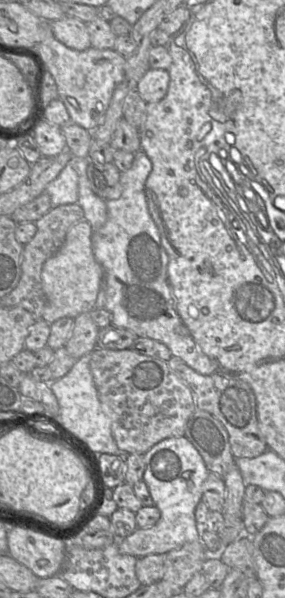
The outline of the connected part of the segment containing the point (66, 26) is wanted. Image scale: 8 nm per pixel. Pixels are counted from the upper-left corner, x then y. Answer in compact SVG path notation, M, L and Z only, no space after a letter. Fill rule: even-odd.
M64 16L50 22L54 37L65 46L84 51L91 47L86 23L75 17Z

